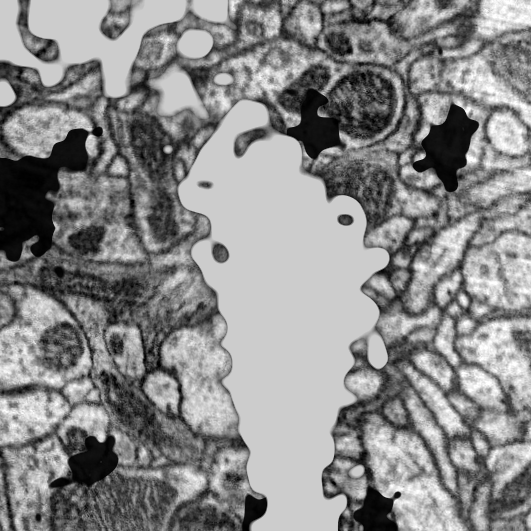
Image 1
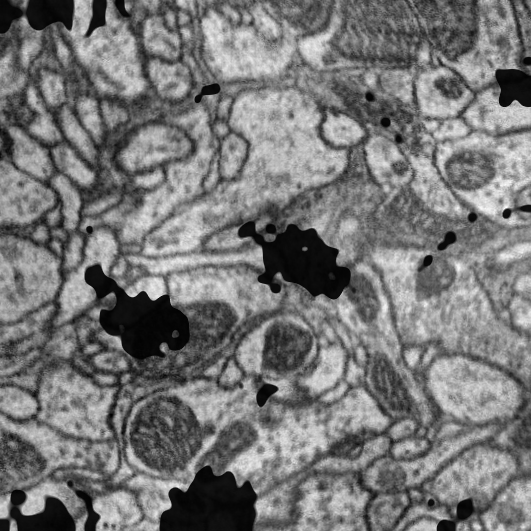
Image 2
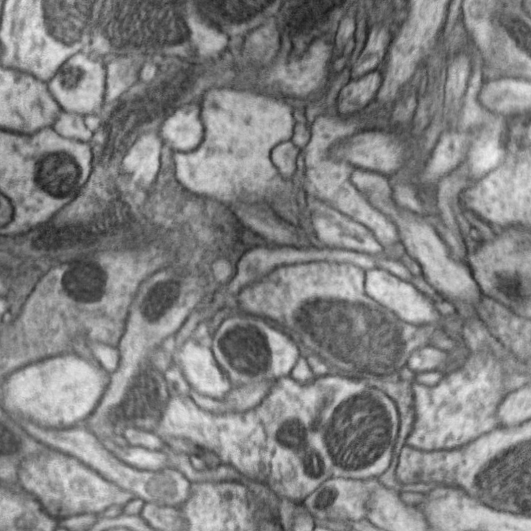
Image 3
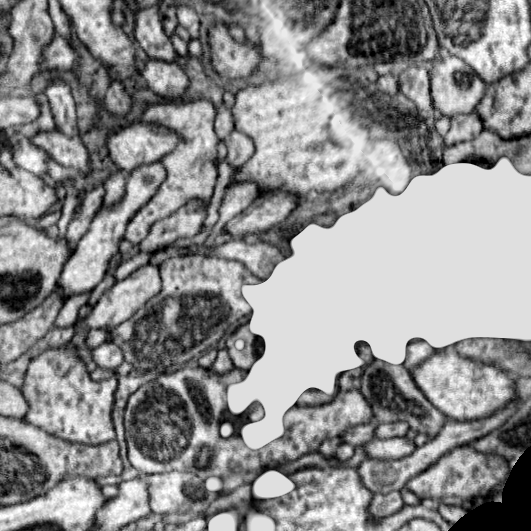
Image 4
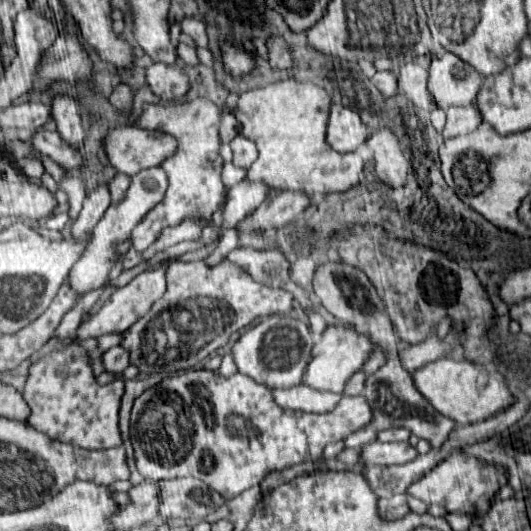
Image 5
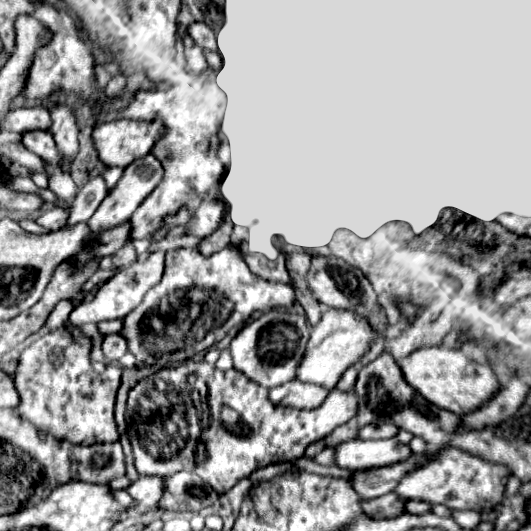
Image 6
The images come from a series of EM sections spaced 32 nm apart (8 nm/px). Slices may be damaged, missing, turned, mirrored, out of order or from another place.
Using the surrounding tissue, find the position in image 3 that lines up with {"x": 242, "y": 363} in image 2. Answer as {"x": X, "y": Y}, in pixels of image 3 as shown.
{"x": 292, "y": 362}

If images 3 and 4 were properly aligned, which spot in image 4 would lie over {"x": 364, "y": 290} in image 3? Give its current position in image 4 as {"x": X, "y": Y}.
{"x": 161, "y": 285}

